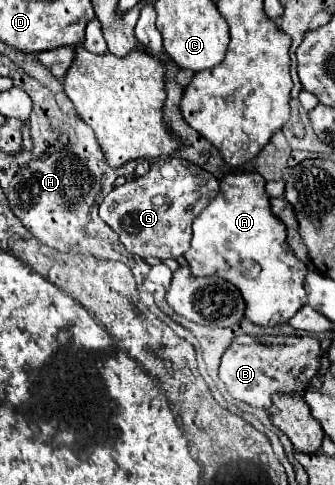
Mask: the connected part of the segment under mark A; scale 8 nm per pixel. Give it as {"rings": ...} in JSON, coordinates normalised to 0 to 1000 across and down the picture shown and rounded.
{"rings":[[[690,353],[660,369],[654,402],[624,419],[624,427],[576,456],[570,509],[552,522],[570,563],[588,571],[654,567],[690,579],[731,616],[731,654],[767,670],[821,674],[857,666],[916,621],[910,621],[910,563],[916,546],[875,530],[875,513],[857,505],[851,460],[815,447],[803,431],[803,402],[791,394],[791,369],[761,353]]]}

